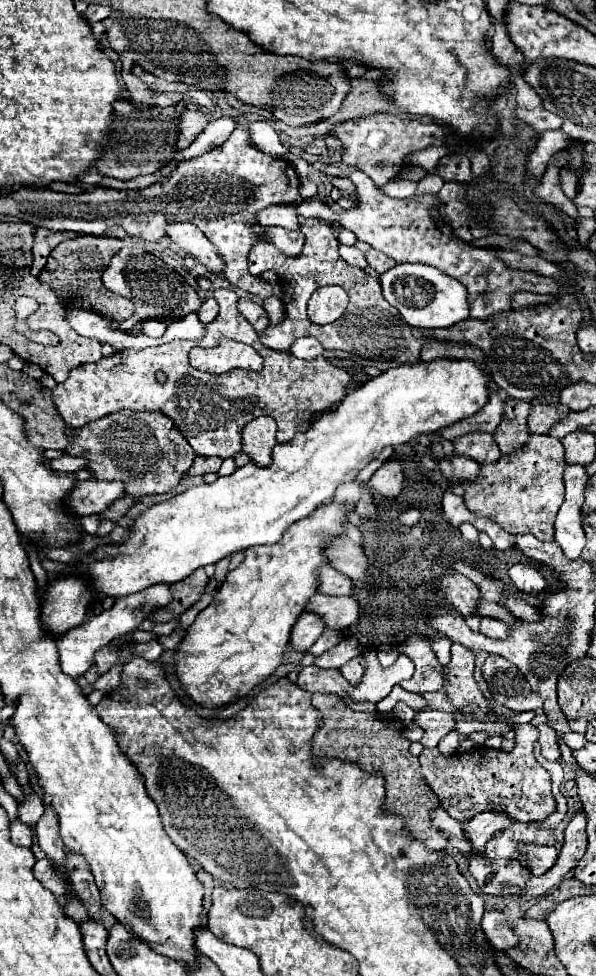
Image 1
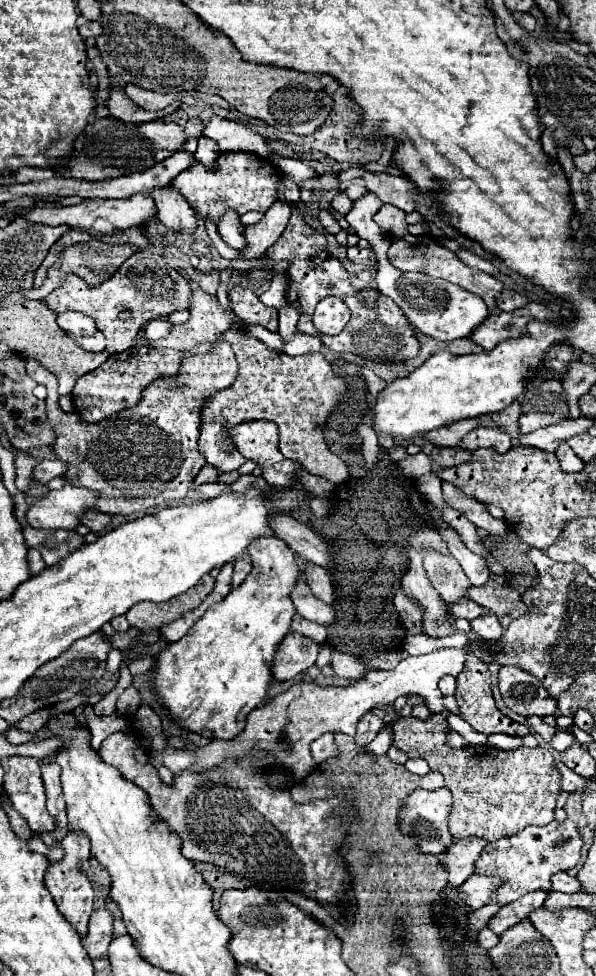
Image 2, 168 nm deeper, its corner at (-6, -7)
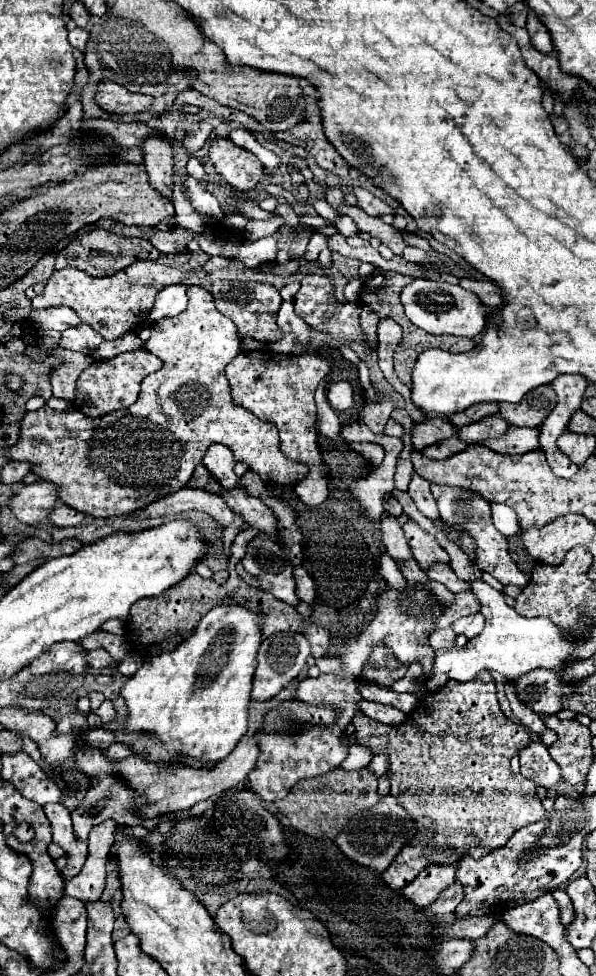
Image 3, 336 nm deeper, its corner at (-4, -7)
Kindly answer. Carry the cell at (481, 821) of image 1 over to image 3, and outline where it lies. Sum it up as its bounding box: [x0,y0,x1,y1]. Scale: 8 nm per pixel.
[402,865,456,907]

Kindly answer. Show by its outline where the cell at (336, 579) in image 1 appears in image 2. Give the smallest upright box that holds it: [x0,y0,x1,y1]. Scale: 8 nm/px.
[304,563,336,603]

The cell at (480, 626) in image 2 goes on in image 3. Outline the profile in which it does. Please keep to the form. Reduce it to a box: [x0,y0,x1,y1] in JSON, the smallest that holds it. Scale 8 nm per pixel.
[452,613,484,639]

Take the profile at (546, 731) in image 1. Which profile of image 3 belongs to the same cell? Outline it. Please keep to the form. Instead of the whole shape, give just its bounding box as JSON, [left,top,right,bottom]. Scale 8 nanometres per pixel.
[506,681,544,733]

